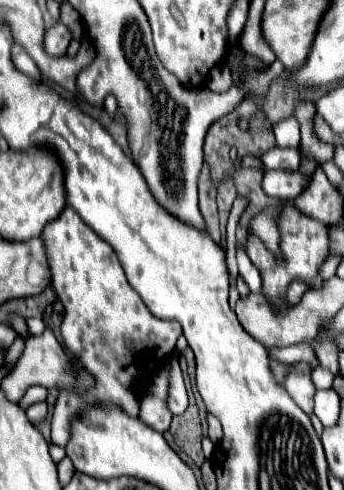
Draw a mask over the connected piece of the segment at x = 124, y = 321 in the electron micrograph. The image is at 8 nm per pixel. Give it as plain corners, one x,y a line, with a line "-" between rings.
65,209
45,227
41,237
53,273
53,289
65,307
61,325
63,345
75,357
73,365
85,369
95,379
95,385
83,391
59,389
51,417
51,443
63,447
69,441
69,425
75,411
85,405
105,401
119,405
131,417
139,415
137,389
143,381
149,383
153,373
165,365
181,335
181,325
157,319
145,309
141,297
127,283
113,247
89,229
75,209

